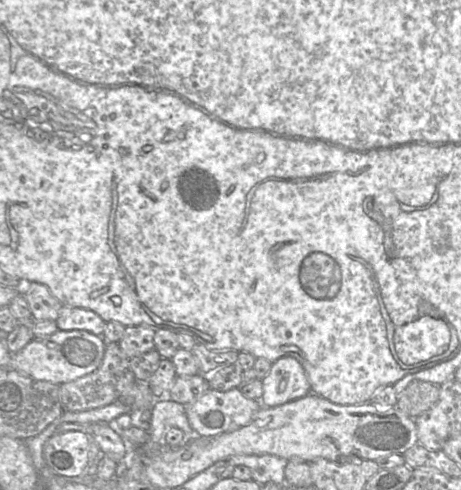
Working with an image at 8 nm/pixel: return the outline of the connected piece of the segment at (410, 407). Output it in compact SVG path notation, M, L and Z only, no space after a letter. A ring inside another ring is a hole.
M414 380L398 395L397 407L405 415L416 418L439 400L440 385Z

